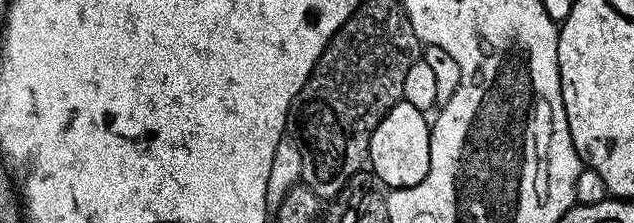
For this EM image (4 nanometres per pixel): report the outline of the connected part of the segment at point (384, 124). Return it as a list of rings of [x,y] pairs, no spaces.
[[[404,101],[394,105],[381,118],[369,142],[367,163],[370,168],[373,166],[374,173],[386,183],[386,188],[414,187],[423,181],[423,177],[427,177],[431,161],[430,130],[431,123],[426,112]]]

